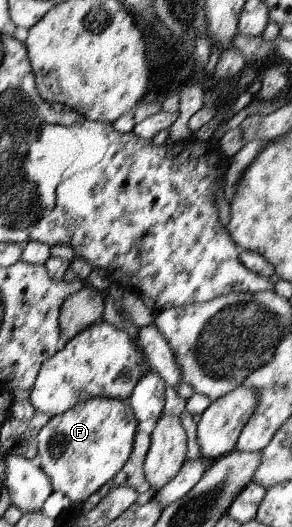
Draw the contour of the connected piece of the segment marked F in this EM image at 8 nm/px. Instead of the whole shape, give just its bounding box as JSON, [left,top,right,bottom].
[37,397,137,503]

